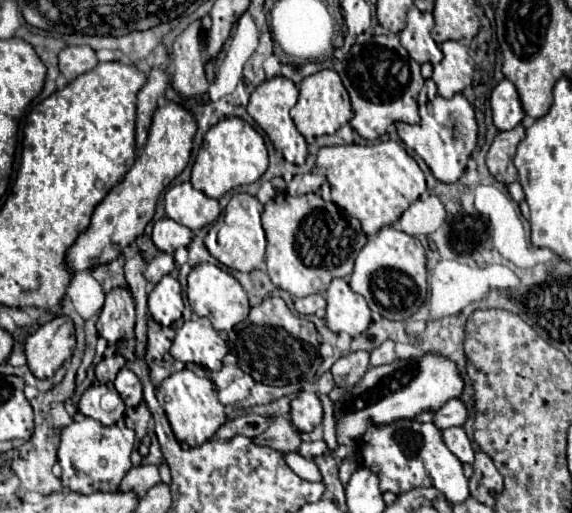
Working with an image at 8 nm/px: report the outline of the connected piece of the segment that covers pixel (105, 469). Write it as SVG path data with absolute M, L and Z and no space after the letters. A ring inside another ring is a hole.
M81 418L63 428L61 432L61 444L57 450L57 462L61 464L61 482L65 488L77 494L91 494L97 490L115 492L123 480L123 476L133 466L129 460L129 454L133 450L133 438L135 432L129 428L103 426L93 418Z

